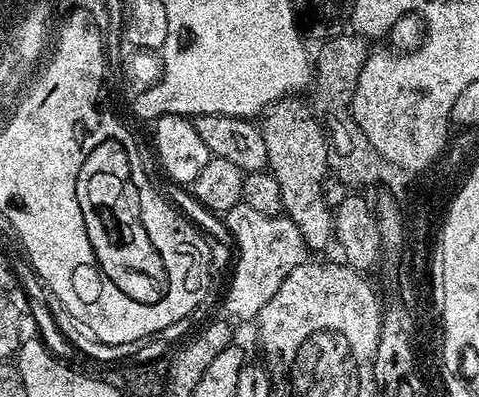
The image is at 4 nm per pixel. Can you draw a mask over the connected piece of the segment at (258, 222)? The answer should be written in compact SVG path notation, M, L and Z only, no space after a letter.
M244 200L225 213L223 222L233 237L235 260L237 256L237 267L229 282L229 299L225 302L225 310L233 318L253 320L267 304L267 300L271 300L284 278L296 266L305 265L307 247L299 228L292 220L284 216L263 216L263 212L255 212L255 208L248 206Z

